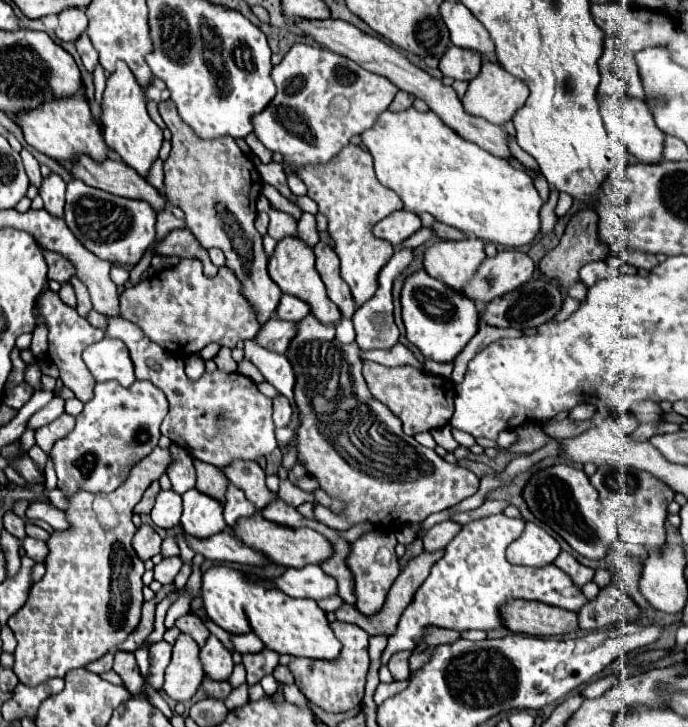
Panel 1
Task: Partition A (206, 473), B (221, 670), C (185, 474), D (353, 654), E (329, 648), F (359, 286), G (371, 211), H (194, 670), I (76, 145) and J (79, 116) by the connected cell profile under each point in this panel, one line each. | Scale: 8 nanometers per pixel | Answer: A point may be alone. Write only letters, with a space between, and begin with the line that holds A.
A
B
C
D
E
F G
H
I J

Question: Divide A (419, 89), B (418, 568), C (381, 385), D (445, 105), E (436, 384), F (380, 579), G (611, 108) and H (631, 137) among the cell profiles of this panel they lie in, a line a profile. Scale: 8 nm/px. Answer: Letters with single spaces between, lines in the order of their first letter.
A D
B
C E
F
G H

